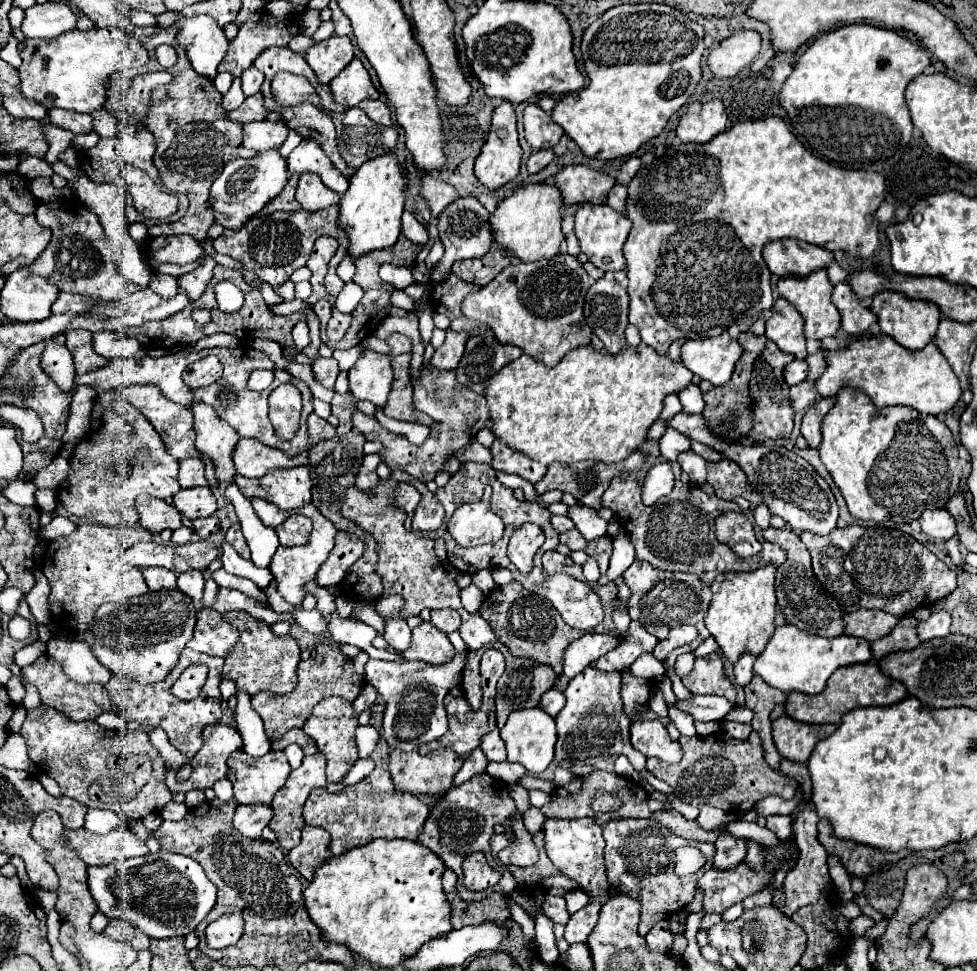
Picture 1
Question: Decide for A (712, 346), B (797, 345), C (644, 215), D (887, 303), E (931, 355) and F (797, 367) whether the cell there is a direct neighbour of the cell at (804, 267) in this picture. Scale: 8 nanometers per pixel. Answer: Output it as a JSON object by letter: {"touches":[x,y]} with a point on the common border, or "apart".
{"A":"apart","B":"apart","C":{"touches":[790,238]},"D":"apart","E":"apart","F":"apart"}

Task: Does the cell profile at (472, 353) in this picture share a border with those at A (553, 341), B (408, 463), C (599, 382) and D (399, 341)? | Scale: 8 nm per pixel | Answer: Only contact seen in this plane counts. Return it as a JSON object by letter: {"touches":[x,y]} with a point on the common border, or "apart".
{"A":{"touches":[499,342]},"B":{"touches":[469,388]},"C":{"touches":[493,376]},"D":"apart"}

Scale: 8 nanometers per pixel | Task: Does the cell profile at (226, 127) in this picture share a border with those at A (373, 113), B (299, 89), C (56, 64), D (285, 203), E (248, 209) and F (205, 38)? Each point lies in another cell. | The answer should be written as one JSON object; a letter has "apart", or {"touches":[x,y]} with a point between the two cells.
{"A":"apart","B":"apart","C":{"touches":[140,42]},"D":"apart","E":{"touches":[210,190]},"F":{"touches":[187,56]}}

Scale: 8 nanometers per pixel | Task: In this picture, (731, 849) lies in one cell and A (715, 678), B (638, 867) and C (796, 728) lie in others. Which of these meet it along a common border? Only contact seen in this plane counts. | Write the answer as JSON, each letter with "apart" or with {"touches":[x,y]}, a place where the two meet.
{"A":"apart","B":{"touches":[714,854]},"C":"apart"}

